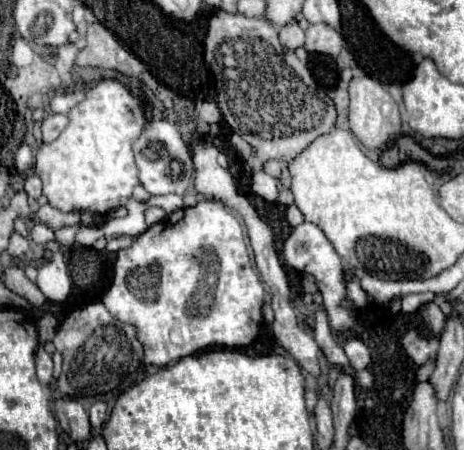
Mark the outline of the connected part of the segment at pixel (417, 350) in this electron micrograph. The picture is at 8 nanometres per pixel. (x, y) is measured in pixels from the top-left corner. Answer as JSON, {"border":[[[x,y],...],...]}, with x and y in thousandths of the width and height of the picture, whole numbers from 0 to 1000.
{"border":[[[897,733],[877,736],[864,751],[864,764],[879,796],[890,800],[894,813],[912,813],[942,796],[948,756],[942,747],[912,751]]]}

